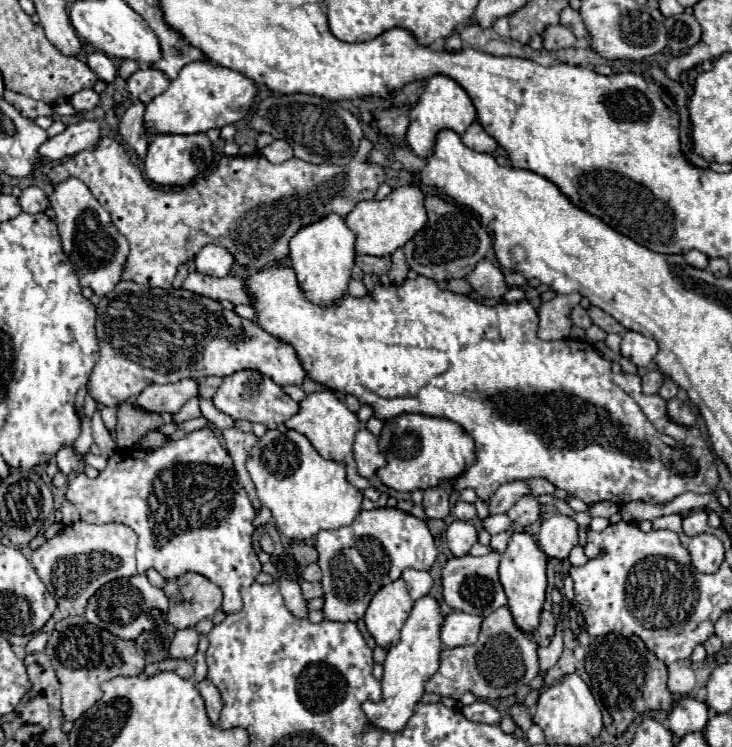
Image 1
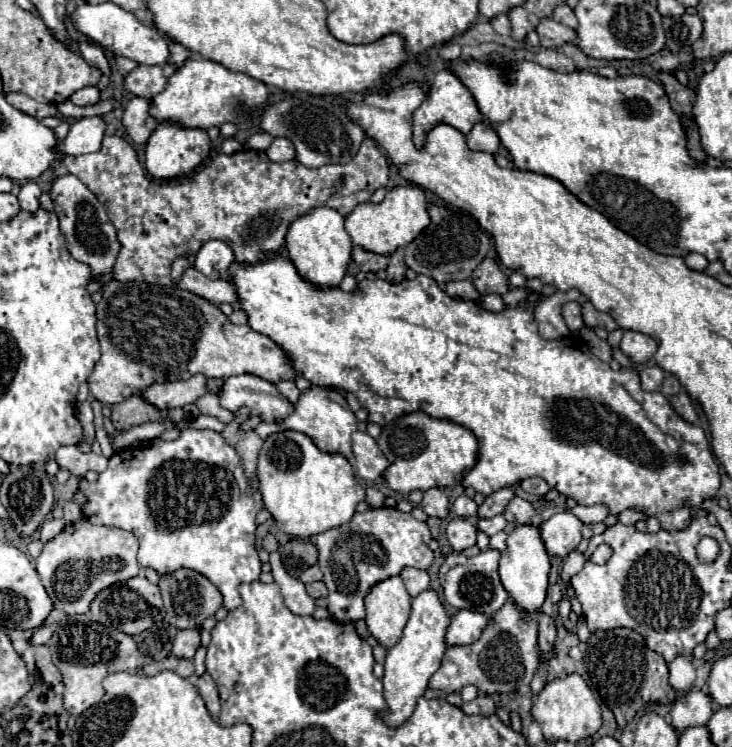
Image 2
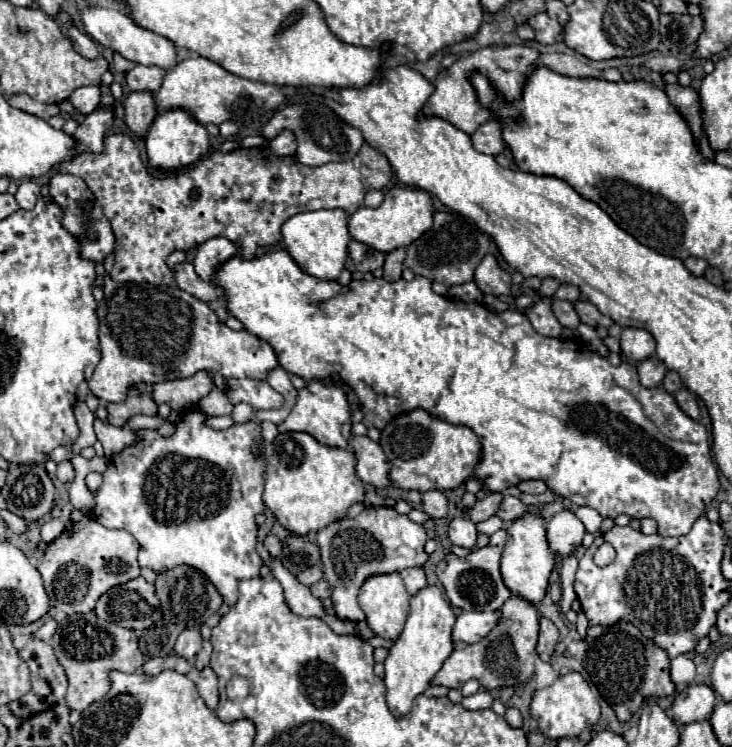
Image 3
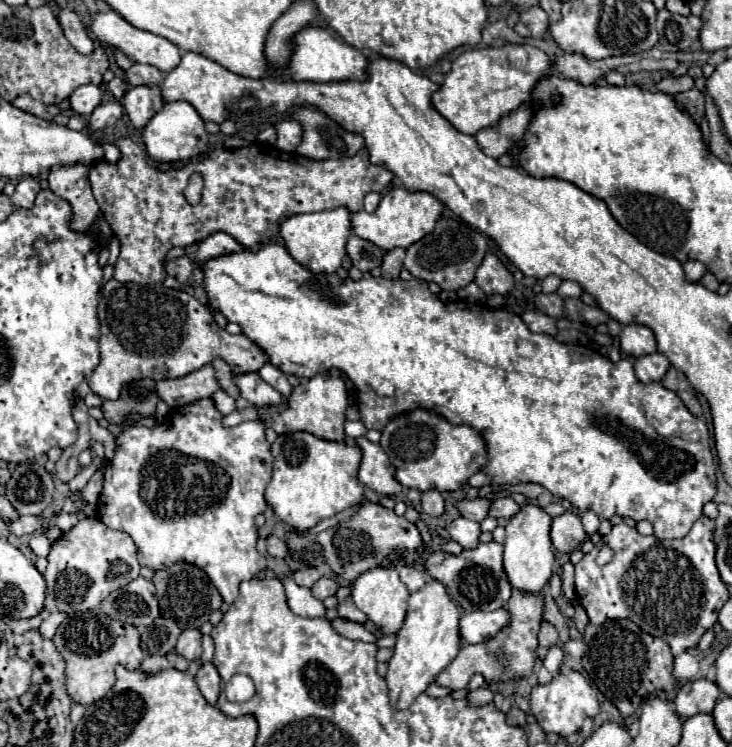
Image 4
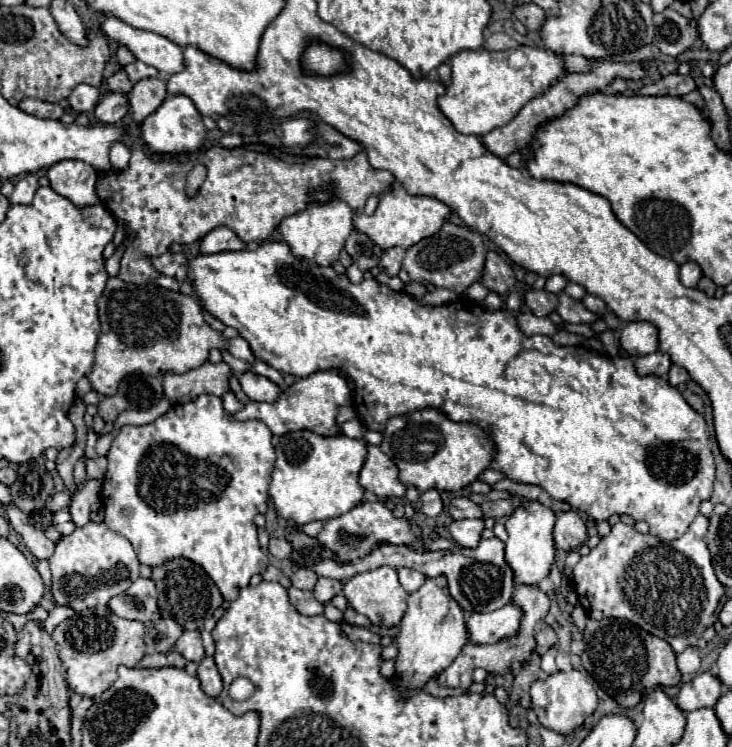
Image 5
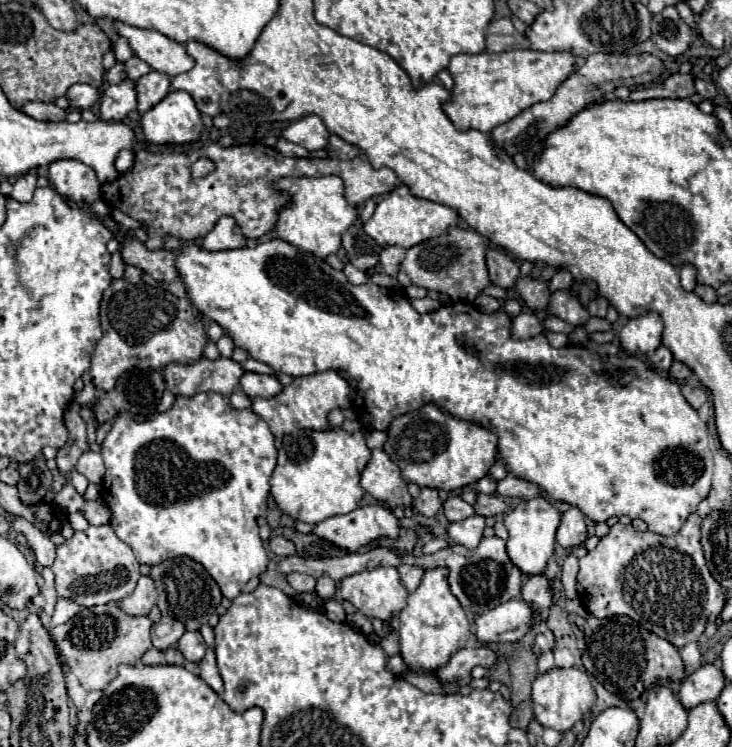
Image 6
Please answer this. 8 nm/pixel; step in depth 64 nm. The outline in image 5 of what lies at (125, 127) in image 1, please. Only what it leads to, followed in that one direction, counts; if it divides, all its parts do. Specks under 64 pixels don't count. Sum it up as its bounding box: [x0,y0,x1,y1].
[128,78,166,122]

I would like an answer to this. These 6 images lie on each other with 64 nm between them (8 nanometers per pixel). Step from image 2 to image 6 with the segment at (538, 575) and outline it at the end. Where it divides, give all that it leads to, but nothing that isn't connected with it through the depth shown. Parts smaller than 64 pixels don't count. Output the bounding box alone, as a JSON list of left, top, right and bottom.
[504,496,560,576]

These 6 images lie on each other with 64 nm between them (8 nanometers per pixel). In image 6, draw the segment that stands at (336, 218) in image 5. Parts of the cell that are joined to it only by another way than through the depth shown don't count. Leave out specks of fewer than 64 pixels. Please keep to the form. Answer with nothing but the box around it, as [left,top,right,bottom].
[276,176,358,260]

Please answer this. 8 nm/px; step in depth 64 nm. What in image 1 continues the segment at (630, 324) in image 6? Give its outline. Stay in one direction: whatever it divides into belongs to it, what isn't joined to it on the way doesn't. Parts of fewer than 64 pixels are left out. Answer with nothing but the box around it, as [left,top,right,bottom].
[622,330,658,368]

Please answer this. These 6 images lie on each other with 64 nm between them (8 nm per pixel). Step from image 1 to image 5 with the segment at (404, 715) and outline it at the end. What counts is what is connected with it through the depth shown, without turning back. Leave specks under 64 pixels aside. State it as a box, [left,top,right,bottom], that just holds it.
[392,576,468,694]

